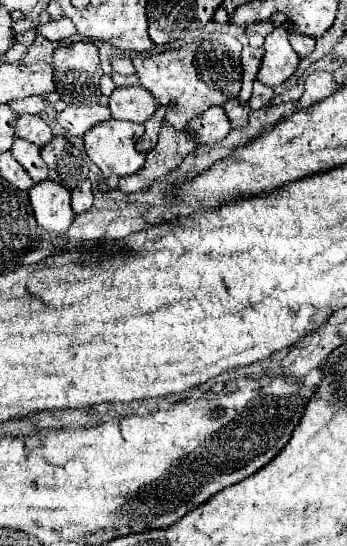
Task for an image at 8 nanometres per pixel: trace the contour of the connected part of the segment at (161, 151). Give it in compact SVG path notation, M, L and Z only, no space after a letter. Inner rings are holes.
M164 123L156 147L146 157L144 169L134 173L134 177L122 177L118 181L118 189L122 193L136 193L148 187L154 179L160 179L174 171L182 163L182 159L194 151L194 147L194 141L190 141L186 133Z

